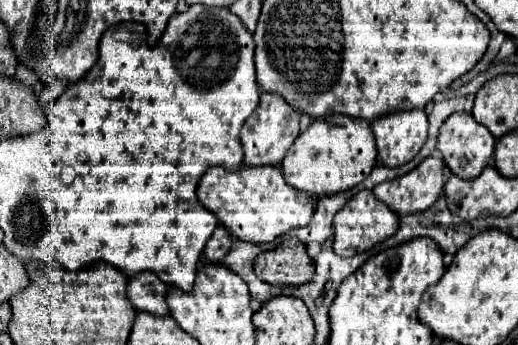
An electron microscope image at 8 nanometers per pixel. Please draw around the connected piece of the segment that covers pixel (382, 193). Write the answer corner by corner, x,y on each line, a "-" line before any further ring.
428,157
404,177
376,185
374,195
398,215
426,211
444,193
446,177
442,169
440,157

